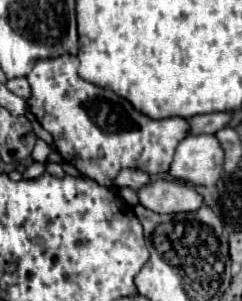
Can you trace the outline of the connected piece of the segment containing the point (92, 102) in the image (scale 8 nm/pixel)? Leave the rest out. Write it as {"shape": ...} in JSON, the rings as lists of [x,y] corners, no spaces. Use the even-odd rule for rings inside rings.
{"shape":[[[64,54],[36,62],[26,76],[32,88],[28,98],[30,112],[40,126],[48,130],[60,156],[80,174],[96,180],[106,188],[116,186],[116,174],[124,168],[144,170],[150,176],[168,172],[178,142],[188,134],[188,122],[178,116],[164,120],[148,118],[136,112],[128,100],[112,90],[100,88],[78,76],[78,58]]]}

